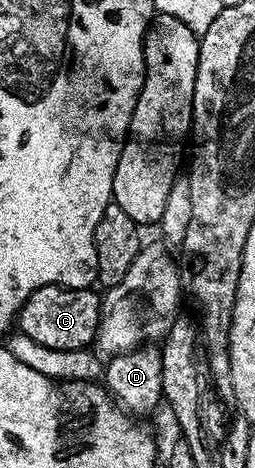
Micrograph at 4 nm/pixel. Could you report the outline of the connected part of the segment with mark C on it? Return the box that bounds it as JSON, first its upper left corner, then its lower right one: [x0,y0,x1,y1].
[16,285,101,351]

